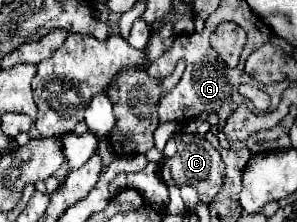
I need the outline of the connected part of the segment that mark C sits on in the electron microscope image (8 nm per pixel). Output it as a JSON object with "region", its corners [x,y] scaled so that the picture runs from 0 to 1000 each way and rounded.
{"region":[[[593,604],[593,649],[599,649],[593,703],[552,712],[539,739],[545,811],[559,829],[593,829],[593,838],[640,829],[667,856],[673,910],[707,919],[754,829],[754,730],[741,694],[721,676],[721,658],[694,622],[673,622],[653,604]]]}

